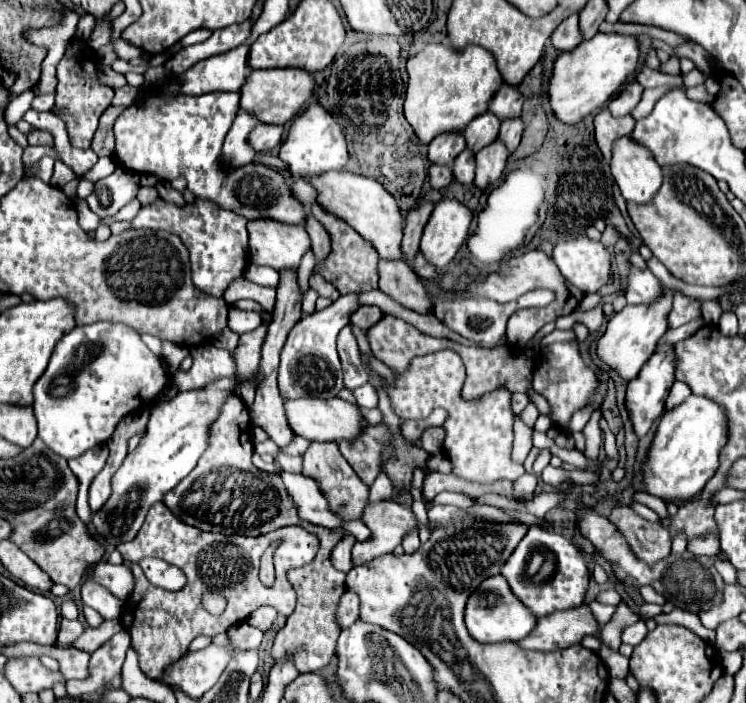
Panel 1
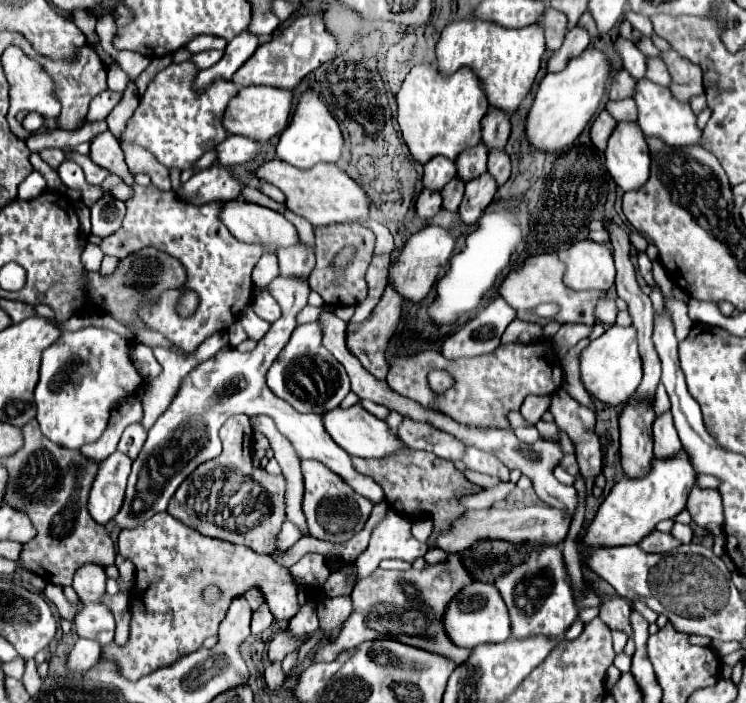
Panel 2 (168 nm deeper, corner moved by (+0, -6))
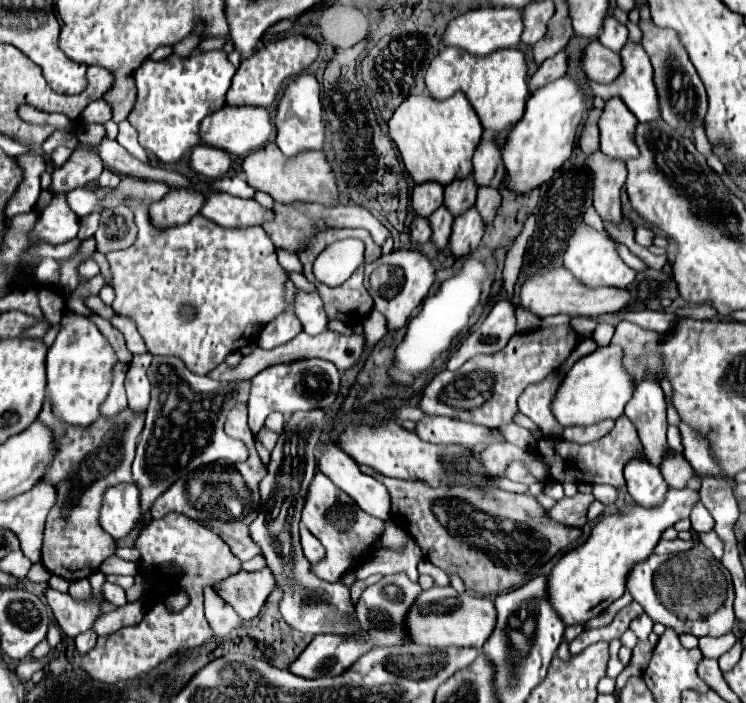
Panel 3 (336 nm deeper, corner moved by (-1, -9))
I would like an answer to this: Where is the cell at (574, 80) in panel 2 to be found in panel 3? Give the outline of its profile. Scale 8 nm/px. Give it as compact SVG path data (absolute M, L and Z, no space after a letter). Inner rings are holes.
M563 76L531 92L523 118L511 130L503 148L507 186L515 192L531 192L545 184L557 168L571 156L579 126L587 116L587 90L571 76Z

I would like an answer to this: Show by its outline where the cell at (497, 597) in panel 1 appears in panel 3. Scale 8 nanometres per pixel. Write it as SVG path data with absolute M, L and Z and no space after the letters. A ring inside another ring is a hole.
M433 586L419 594L415 604L409 610L407 626L415 644L431 648L483 648L491 632L495 630L495 604L487 596L475 596L471 592L457 592L453 586Z

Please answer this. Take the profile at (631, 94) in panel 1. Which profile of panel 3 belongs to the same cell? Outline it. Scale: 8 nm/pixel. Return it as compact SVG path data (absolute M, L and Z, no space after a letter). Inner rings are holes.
M597 40L587 46L585 56L581 60L581 68L593 82L599 84L611 84L623 72L621 58L609 48L601 46Z

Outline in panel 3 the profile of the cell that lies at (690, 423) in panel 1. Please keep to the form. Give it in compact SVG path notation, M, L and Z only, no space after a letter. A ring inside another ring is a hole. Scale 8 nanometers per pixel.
M667 490L663 504L655 508L643 508L639 504L623 504L615 514L601 518L589 538L561 556L549 574L549 596L553 608L559 612L567 626L583 624L603 610L607 610L625 592L625 576L635 562L645 560L661 538L661 532L673 526L681 518L689 518L693 504L697 502L693 490Z

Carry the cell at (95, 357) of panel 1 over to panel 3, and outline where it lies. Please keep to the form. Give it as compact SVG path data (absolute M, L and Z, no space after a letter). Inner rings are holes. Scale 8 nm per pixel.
M67 312L63 316L63 328L59 330L53 346L47 352L47 398L53 414L69 426L89 428L101 416L99 408L105 402L111 384L113 368L117 364L115 350L109 340L87 320L87 316Z

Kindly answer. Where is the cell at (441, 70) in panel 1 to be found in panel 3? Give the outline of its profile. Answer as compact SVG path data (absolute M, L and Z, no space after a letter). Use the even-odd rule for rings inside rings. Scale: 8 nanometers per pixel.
M455 92L447 100L437 100L429 94L409 96L389 120L389 136L397 144L403 164L417 184L439 180L445 186L455 176L467 176L481 134L483 126L463 92Z

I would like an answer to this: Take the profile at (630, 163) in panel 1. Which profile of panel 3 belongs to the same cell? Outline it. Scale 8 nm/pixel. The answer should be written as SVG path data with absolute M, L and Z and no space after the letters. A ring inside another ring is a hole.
M611 98L605 102L603 116L599 120L601 130L601 152L605 152L613 160L627 162L639 156L639 148L635 144L635 116L619 98Z

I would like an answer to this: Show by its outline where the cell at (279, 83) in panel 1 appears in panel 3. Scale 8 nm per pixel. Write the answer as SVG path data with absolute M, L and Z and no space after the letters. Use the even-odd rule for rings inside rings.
M223 106L219 112L213 112L201 124L201 140L211 146L225 148L233 156L247 156L263 148L275 132L275 122L271 112L263 106Z

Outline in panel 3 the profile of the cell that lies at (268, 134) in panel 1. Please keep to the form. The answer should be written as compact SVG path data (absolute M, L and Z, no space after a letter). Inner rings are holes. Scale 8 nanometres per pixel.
M201 144L199 148L195 148L191 152L191 166L199 174L203 174L211 180L227 174L231 168L231 162L233 162L233 156L229 152L215 148L215 146L207 146L207 144Z

